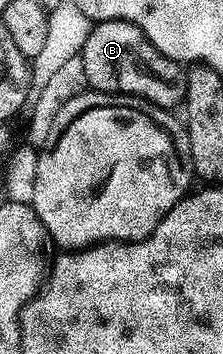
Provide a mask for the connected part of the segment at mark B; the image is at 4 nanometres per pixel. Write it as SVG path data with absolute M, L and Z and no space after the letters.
M106 19L98 22L87 37L80 56L83 69L86 70L88 86L94 91L104 91L110 95L134 95L155 104L156 107L166 109L176 108L176 103L180 104L184 100L186 68L177 60L159 53L159 49L151 45L151 41L134 23L122 19Z

